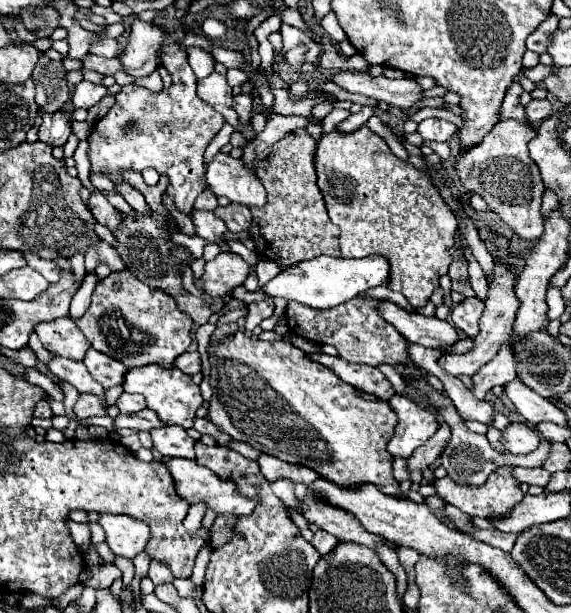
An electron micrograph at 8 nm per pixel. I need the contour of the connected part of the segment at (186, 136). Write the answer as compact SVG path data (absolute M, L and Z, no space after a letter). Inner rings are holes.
M178 44L164 46L160 50L160 60L172 76L172 86L160 92L152 92L136 84L122 86L114 96L116 102L110 112L94 124L92 134L88 136L88 156L92 172L104 172L112 182L122 182L120 172L126 168L156 168L160 174L168 174L170 186L166 194L174 198L180 212L188 214L192 212L196 196L206 190L204 150L224 126L224 118L210 104L198 98L196 76L188 64L184 48Z

